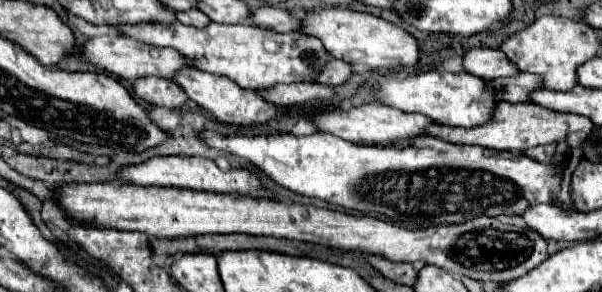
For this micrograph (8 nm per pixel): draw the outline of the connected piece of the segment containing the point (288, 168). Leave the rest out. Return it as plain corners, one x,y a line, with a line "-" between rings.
201,130
199,138
203,138
203,142
209,148
227,152
227,154
235,154
239,158
245,158
247,162
251,162
255,168
259,168
261,172
267,174
267,178
271,178
275,184
279,184
281,188
287,188
295,194
303,194
309,198
319,198
325,200
329,204
337,204
343,206
347,210
357,210
363,214
379,214
385,216
389,220
393,220
395,224
401,226
415,226
415,228
425,228
427,222
429,226
439,226
439,224
461,224
467,222
471,218
477,216
499,216
499,214
521,214
525,208
535,206
535,204
553,204
553,198
557,198
563,204
573,204
571,202
571,194
569,194
569,182
571,182
571,170
575,168
575,164
581,160
581,150
573,148
571,150
571,160
569,166
565,166
565,170
561,170
561,174
553,174
553,170
549,170
549,166
541,166
541,162
533,162
531,158
525,158
521,154
511,154
511,152
495,152
489,148
481,148
481,146
457,146
457,144
449,144
443,142
439,138
431,138
431,136
415,136
415,138
407,138
407,140
397,140
395,144
387,144
387,146
369,146
369,144
355,144
355,142
347,142
343,138
337,138
333,134
323,134
323,132
313,132
309,136
295,136
295,134
259,134
259,136
225,136
213,130

